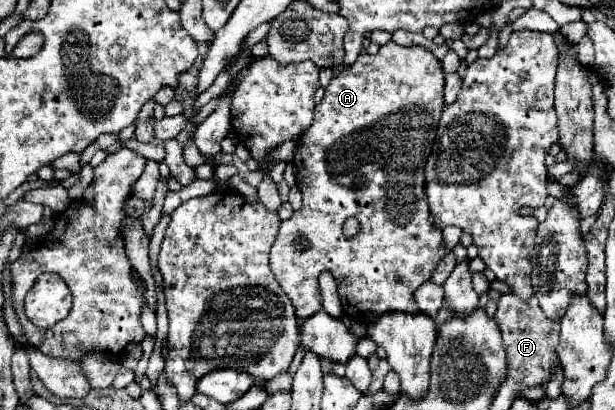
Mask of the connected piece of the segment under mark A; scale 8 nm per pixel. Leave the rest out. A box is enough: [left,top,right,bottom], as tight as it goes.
[270,41,448,325]

